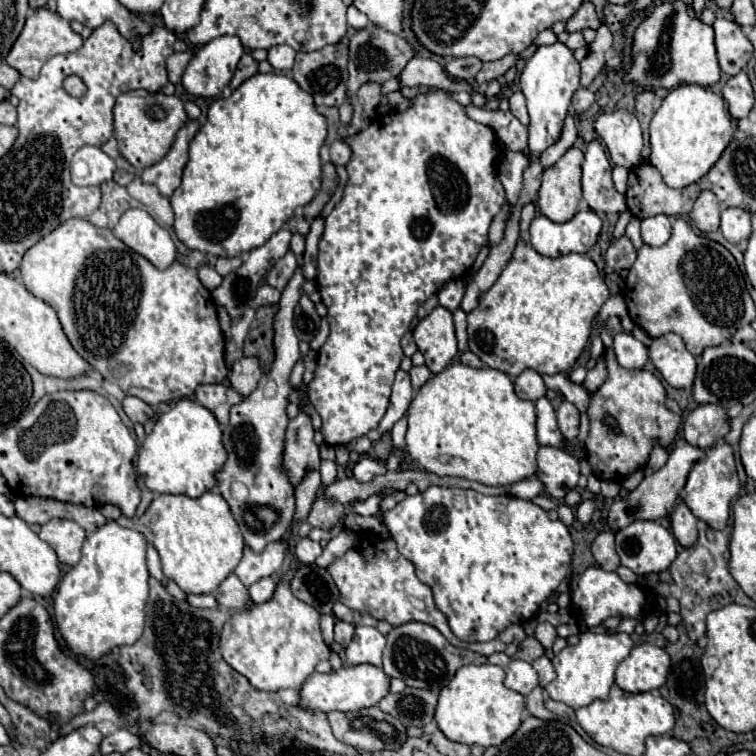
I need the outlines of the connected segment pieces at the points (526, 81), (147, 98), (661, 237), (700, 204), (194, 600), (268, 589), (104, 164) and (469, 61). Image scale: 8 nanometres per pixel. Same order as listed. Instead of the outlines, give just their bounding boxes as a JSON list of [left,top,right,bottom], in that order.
[[520,41,580,159],[114,89,188,169],[642,215,670,247],[690,191,720,233],[186,593,218,607],[248,577,276,603],[70,145,116,185],[446,57,482,81]]

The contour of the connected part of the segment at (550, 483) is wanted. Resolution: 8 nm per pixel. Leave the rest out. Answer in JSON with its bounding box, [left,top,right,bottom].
[536,445,578,499]

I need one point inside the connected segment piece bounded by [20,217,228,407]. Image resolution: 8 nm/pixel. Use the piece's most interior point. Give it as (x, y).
(141, 328)

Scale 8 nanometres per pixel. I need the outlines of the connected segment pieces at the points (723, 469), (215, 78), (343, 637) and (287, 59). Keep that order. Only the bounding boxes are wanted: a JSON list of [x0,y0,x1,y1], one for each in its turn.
[[684,441,740,529],[182,35,244,97],[334,621,354,647],[268,45,296,73]]

